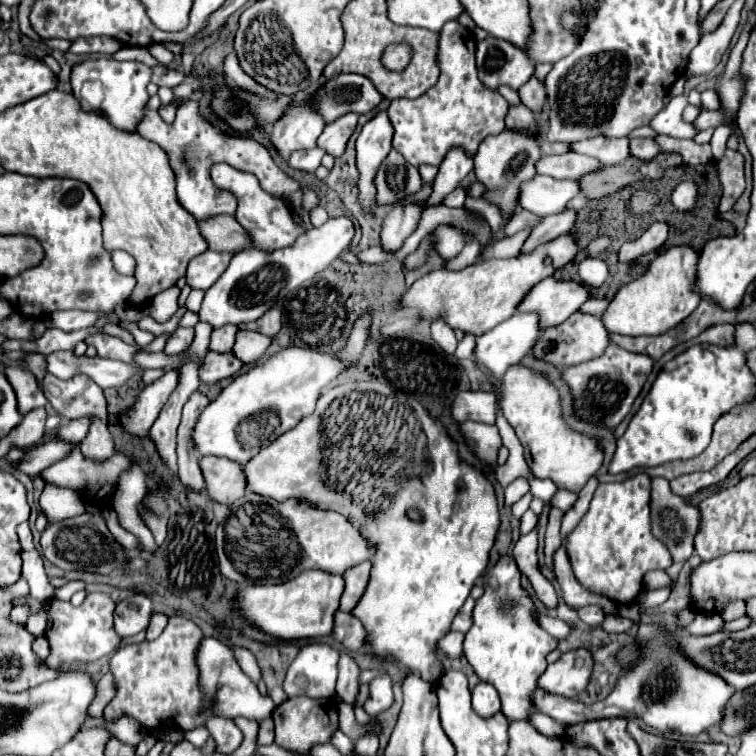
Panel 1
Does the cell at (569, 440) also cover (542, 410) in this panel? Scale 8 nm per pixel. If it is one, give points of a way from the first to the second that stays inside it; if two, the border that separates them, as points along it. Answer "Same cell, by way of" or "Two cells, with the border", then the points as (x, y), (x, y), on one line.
Same cell, by way of (546, 438)

